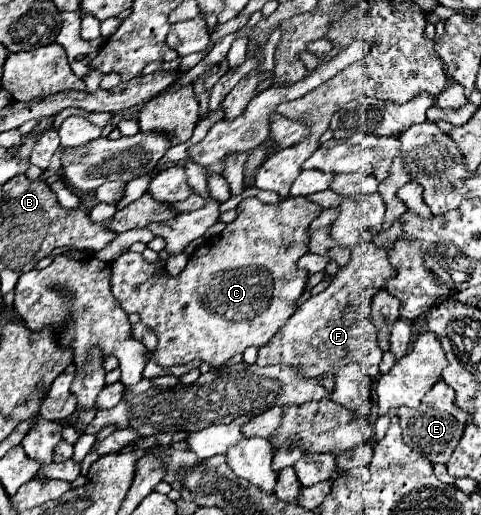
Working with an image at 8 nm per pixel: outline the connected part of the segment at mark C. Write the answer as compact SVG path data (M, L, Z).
M251 196L251 198L245 198L243 202L239 202L237 206L237 218L225 226L225 230L219 234L219 236L213 236L213 238L207 238L199 250L193 252L193 256L189 258L189 264L185 266L185 270L179 274L179 276L169 276L169 274L163 274L163 278L155 278L155 274L151 274L151 264L143 258L143 254L139 252L125 252L121 254L113 264L111 264L111 290L113 290L113 296L119 300L121 308L131 314L131 312L137 312L141 316L141 322L145 322L155 334L157 334L157 348L153 352L155 360L159 366L163 368L171 368L171 366L181 366L181 364L187 364L187 362L193 362L193 360L201 360L201 362L207 362L211 364L213 368L219 368L223 366L233 354L241 354L245 352L249 346L267 346L271 342L271 338L285 326L285 322L295 314L297 310L297 300L299 296L305 292L305 284L307 284L307 278L309 274L305 270L299 270L297 268L297 260L305 254L305 240L307 240L307 228L309 224L323 212L323 208L303 196L299 198L285 198L283 202L279 202L277 206L275 204L265 204L261 202L259 198Z

